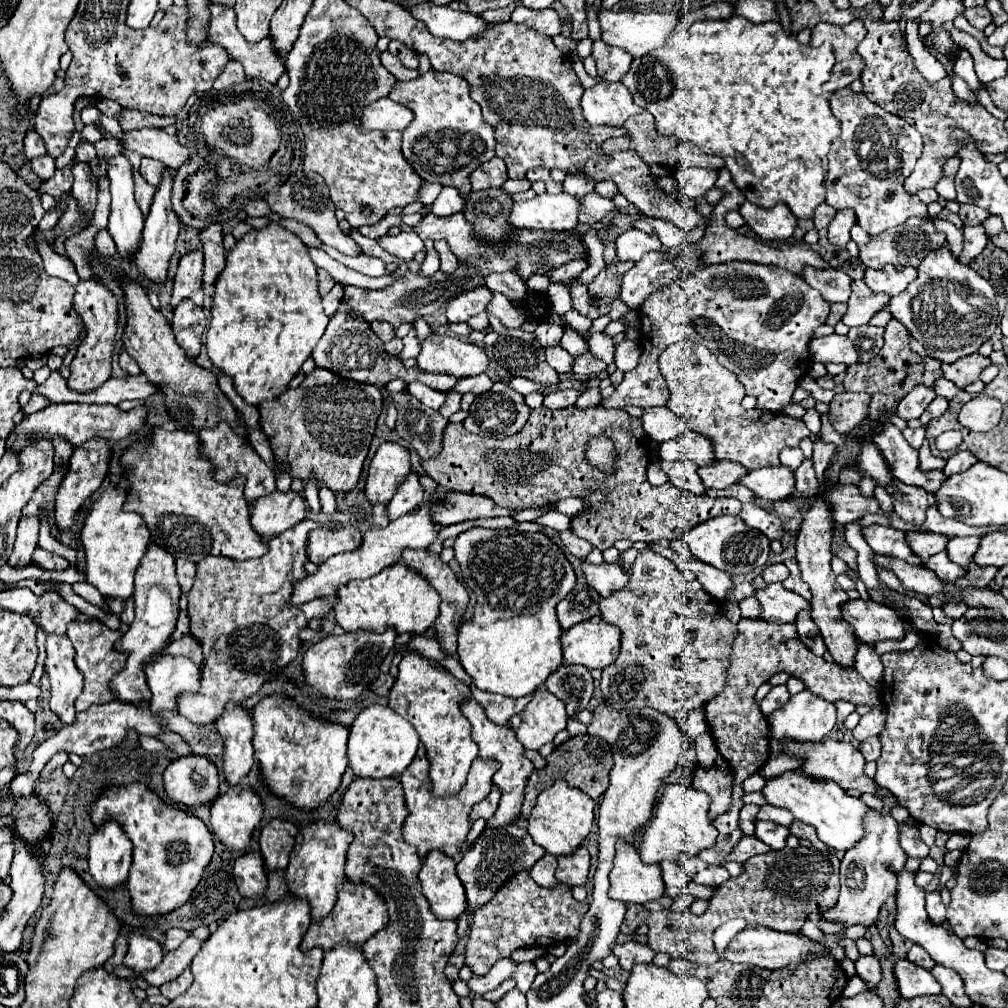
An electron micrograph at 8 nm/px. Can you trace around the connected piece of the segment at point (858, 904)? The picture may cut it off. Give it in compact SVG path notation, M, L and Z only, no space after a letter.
M879 788L877 796L883 798L885 808L883 816L877 814L875 810L869 810L865 816L865 838L853 846L851 850L845 852L841 858L841 894L839 900L833 908L821 912L821 918L833 924L843 924L843 926L853 926L853 924L863 924L871 926L879 914L879 908L883 902L895 894L897 888L897 876L885 868L889 862L893 868L903 868L907 854L899 846L899 824L897 820L891 818L891 798L885 798L885 788Z

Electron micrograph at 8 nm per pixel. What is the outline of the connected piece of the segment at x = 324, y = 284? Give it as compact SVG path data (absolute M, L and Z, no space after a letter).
M319 268L319 292L321 292L321 296L329 294L329 292L331 292L331 288L333 288L335 284L337 284L337 282L333 280L333 276L331 276L327 270Z

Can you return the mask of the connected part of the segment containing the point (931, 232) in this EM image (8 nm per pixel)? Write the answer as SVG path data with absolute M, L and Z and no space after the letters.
M909 218L905 224L897 228L889 228L877 236L871 236L869 244L859 246L859 260L867 268L883 268L885 264L901 264L901 266L919 266L925 258L925 252L933 252L945 244L945 234L935 230L935 224L929 218Z

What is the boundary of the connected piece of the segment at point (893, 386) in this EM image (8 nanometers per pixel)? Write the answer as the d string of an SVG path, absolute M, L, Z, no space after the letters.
M895 318L889 320L889 324L885 328L885 344L883 344L881 352L867 364L851 364L847 368L847 376L843 380L845 390L849 390L849 392L867 392L867 394L885 392L885 394L891 394L897 400L901 400L917 384L931 384L931 388L933 388L933 382L939 376L943 376L941 362L937 362L933 358L919 356L917 352L913 352L909 348L909 342L911 342L909 330L899 320L895 320Z

